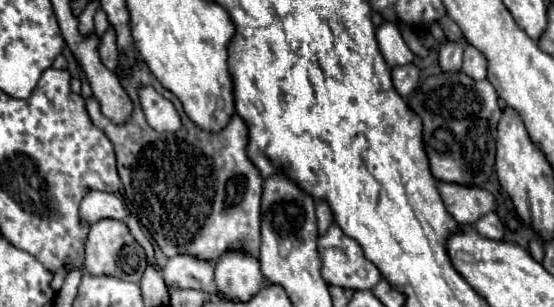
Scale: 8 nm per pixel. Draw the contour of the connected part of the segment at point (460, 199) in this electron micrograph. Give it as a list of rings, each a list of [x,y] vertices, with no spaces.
[[[437,182],[437,190],[447,212],[455,218],[457,224],[475,224],[483,214],[497,210],[495,198],[483,188]]]

